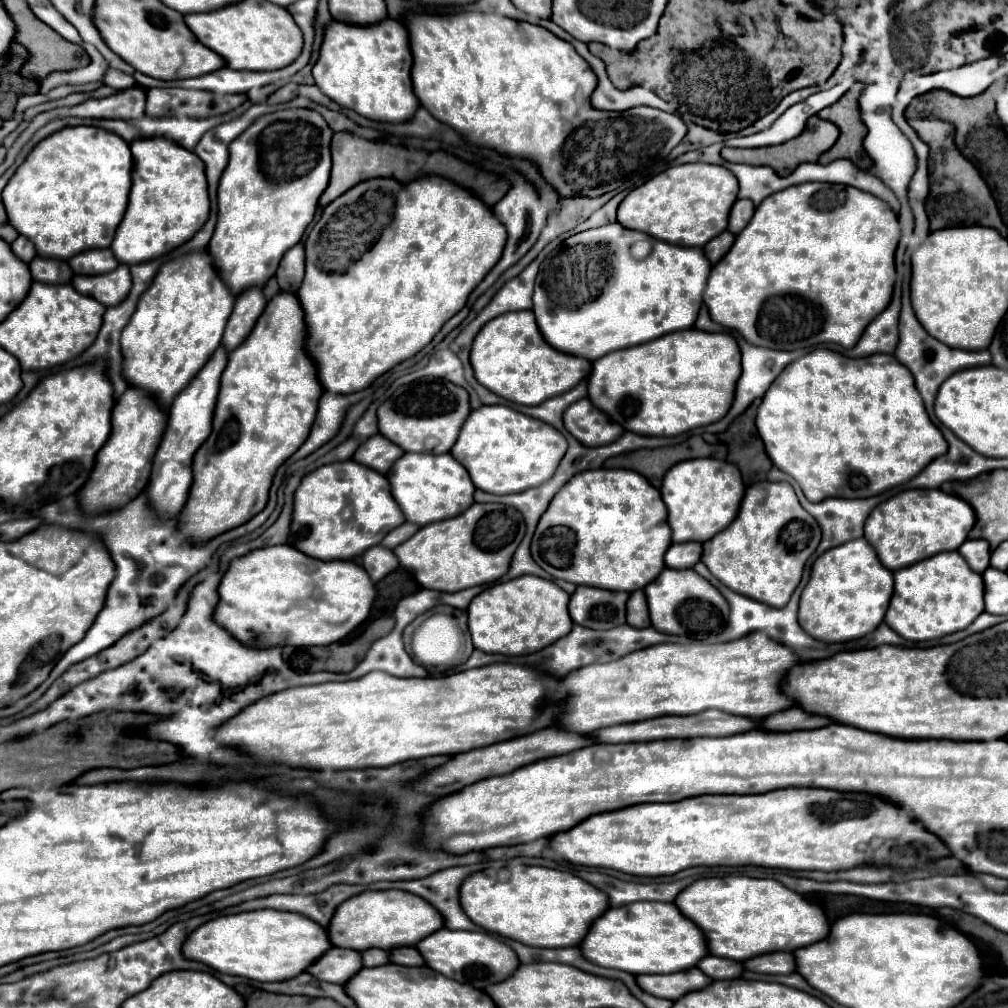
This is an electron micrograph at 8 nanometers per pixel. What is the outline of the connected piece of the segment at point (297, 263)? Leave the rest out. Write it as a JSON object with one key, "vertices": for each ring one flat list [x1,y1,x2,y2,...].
{"vertices":[[302,243,294,245,292,251,284,255,280,267,276,271,278,287,282,293,296,293,304,277,304,247]]}

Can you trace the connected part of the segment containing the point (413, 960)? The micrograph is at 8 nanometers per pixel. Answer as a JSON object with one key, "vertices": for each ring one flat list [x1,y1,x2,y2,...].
{"vertices":[[398,947,390,951,390,959,396,965,406,965,406,967,424,967,424,957,416,947]]}

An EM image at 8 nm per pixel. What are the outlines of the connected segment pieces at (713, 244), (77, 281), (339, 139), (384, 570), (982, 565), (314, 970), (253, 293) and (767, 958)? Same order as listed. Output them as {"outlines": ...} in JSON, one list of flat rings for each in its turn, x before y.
{"outlines":[[[724,231,724,233,720,233,718,237,714,237,710,243,704,245,704,253,706,253,706,257,710,259,712,265,718,263,718,261,728,253,728,249,730,249,732,243,734,243,734,239,736,239,736,237,734,237,730,231]],[[120,265,108,275,76,275,72,279,72,287,80,291,80,295,96,299,104,307,116,307,116,303,122,303,124,297,128,297,128,291,132,289,130,269,128,265]],[[334,133,330,149,332,149,332,173,330,173,330,183,318,203,318,207,322,207,322,209,328,203,332,203,332,199,340,197,344,191,348,191,348,187,354,187,356,183,362,183,364,179,392,177,398,183,406,183,406,169,408,169,408,181,412,181,420,173,420,169,426,161,424,151,404,149,404,147,396,147,396,145,388,145,388,143,374,143,374,141,368,141,368,139,350,135,350,133]],[[374,545,372,549,368,549,364,555,362,555,362,565,364,569,368,571,370,579,374,583,378,583,380,579,384,579,388,573,392,573,400,563,394,555,392,549,388,547,382,547,382,545]],[[984,539,964,541,964,543,960,545,958,553,968,561,968,565,972,567,972,571,984,573,984,571,988,569,988,561,990,561,990,547,988,547,988,541,984,541]],[[332,947,326,955,322,955,318,959,318,963,310,965,308,973,312,973,316,979,344,985,362,967,364,967,362,965,362,953,340,949,340,947]],[[248,289,240,297,236,297,234,311,226,323,226,331,222,337,222,347,228,353,246,341,258,317,262,315,264,307,266,307,266,301,262,295,262,289]],[[776,951,772,955,760,955,756,959,748,959,744,967,748,971,766,973,766,975,788,975,796,971,796,959,792,953]]]}

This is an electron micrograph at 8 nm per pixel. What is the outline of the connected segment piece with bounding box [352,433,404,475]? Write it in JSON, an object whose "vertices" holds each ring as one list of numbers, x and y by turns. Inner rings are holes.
{"vertices":[[378,433,360,445,352,459,384,475,388,473,388,467,392,467,392,463,400,459,400,455,404,455,404,451,396,443]]}

